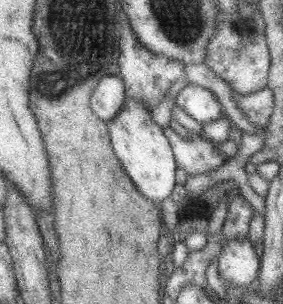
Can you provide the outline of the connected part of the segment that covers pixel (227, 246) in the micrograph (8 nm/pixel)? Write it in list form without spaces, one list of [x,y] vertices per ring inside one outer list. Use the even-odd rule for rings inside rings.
[[[247,237],[223,239],[223,248],[217,259],[217,275],[225,285],[246,287],[257,277],[259,258]]]

